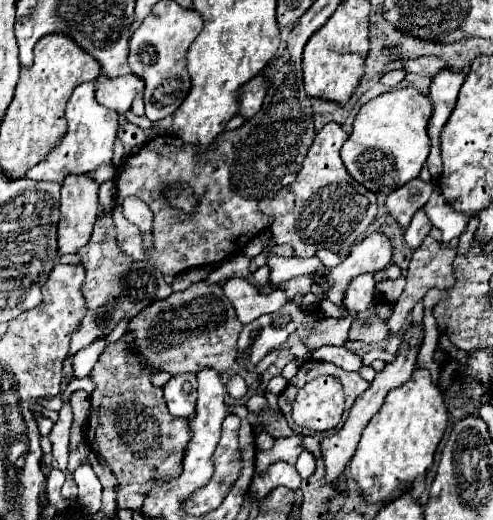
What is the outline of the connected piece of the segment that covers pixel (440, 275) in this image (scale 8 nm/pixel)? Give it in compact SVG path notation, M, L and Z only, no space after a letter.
M426 236L424 242L420 244L420 248L414 250L414 256L410 260L410 268L408 268L408 276L406 276L406 288L400 296L400 300L396 302L394 306L394 312L388 320L388 326L390 326L390 332L398 332L402 328L402 324L406 322L408 314L412 312L414 304L420 302L424 298L424 294L430 290L430 288L440 288L440 290L446 290L446 288L452 288L456 278L454 278L454 272L452 272L452 262L456 258L456 248L448 248L448 246L442 246L438 244L432 236Z

